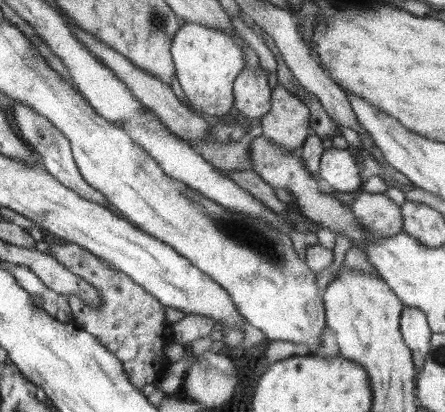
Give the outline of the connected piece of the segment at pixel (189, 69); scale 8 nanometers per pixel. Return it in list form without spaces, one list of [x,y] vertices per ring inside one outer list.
[[[184,24],[173,37],[171,53],[176,79],[194,111],[216,120],[235,106],[233,83],[246,61],[234,37],[206,25]]]

